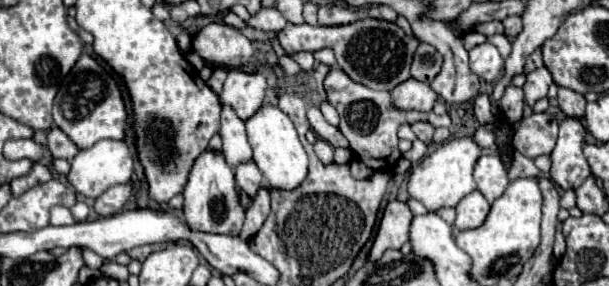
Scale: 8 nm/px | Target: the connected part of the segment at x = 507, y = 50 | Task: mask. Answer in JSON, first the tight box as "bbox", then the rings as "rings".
{"bbox":[489,34,511,58],"rings":[[[495,34],[495,36],[491,36],[489,40],[497,46],[497,50],[499,50],[499,54],[501,54],[503,58],[509,58],[509,54],[511,54],[511,42],[509,42],[503,34]]]}

